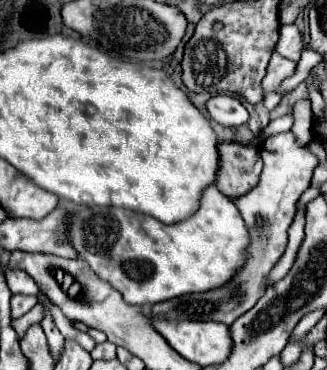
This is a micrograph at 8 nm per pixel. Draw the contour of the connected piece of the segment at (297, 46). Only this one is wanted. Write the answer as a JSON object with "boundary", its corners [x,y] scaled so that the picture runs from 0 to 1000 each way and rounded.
{"boundary":[[[859,68],[853,78],[853,111],[841,122],[841,138],[859,143],[865,154],[878,159],[914,159],[920,138],[933,127],[933,111],[927,111],[927,95],[914,89],[908,68]]]}

